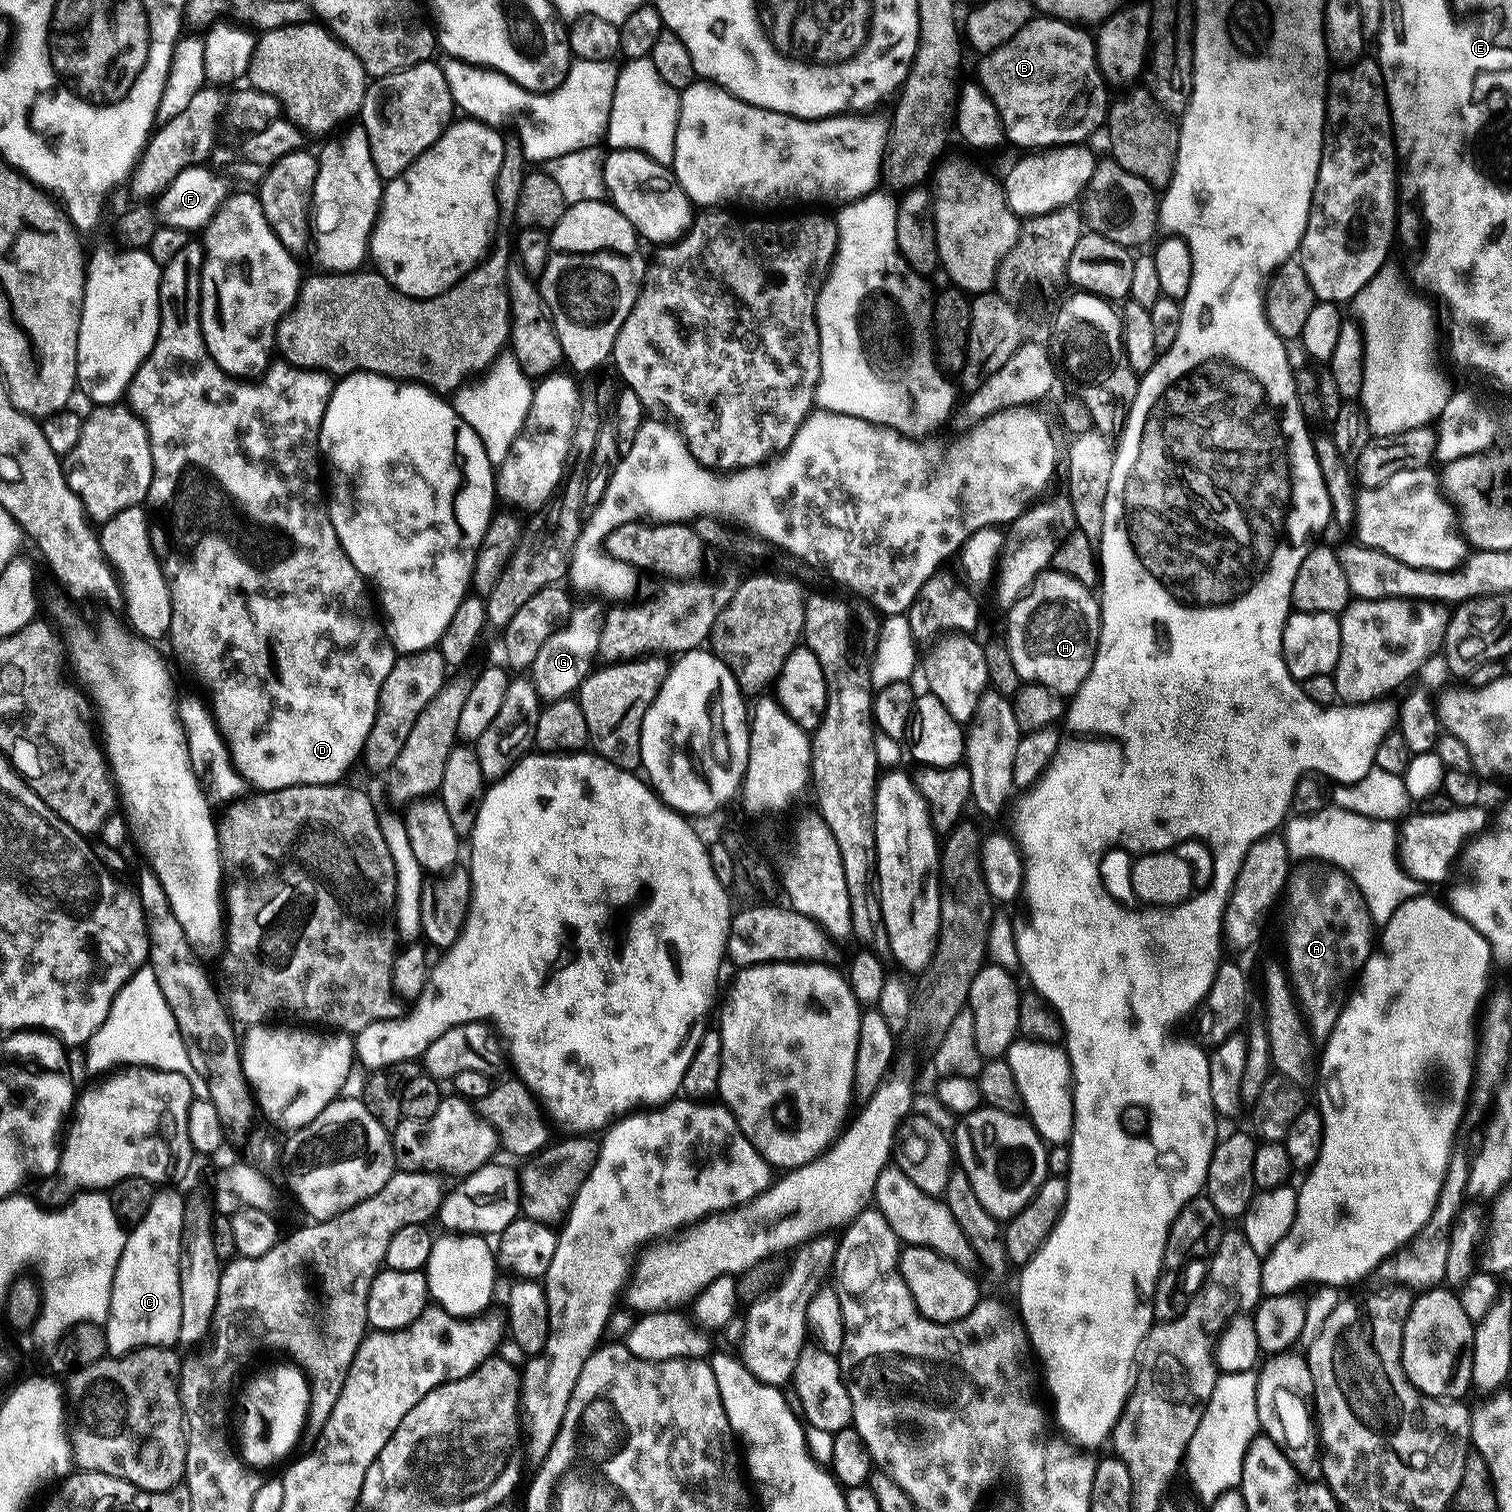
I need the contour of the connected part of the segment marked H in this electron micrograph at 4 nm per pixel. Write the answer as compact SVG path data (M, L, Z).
M1045 570L1007 612L1006 643L1021 681L1041 684L1065 698L1076 693L1094 666L1100 641L1100 602L1093 589L1061 572Z

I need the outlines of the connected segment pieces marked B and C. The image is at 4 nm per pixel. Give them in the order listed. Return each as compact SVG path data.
M1033 18L1029 24L1022 26L1022 30L1018 30L1018 34L1014 34L1014 38L1010 38L1010 42L1006 42L1002 46L998 46L998 50L987 53L983 57L984 60L980 64L980 77L978 83L983 88L984 93L992 99L994 106L998 110L998 118L1004 127L1004 134L1007 143L1010 145L1017 144L1018 147L1024 148L1020 150L1047 150L1065 144L1079 144L1087 141L1087 136L1092 136L1096 131L1105 127L1108 110L1110 107L1109 89L1104 83L1104 75L1100 73L1100 67L1096 65L1096 42L1091 35L1088 36L1083 27L1077 26L1067 20L1058 20L1055 18Z
M172 1188L153 1191L150 1210L124 1237L124 1249L114 1270L114 1282L110 1290L110 1310L103 1325L108 1339L108 1351L112 1356L122 1356L137 1348L167 1348L181 1339L182 1290L180 1289L180 1254L184 1250L185 1193Z

